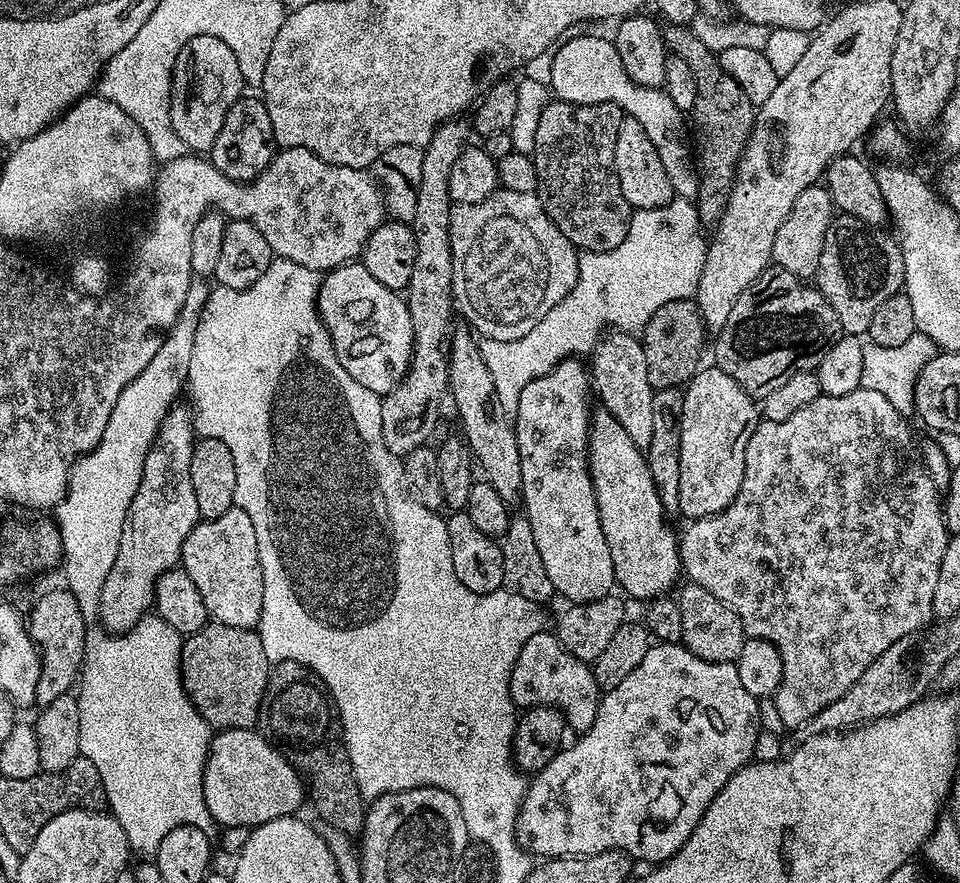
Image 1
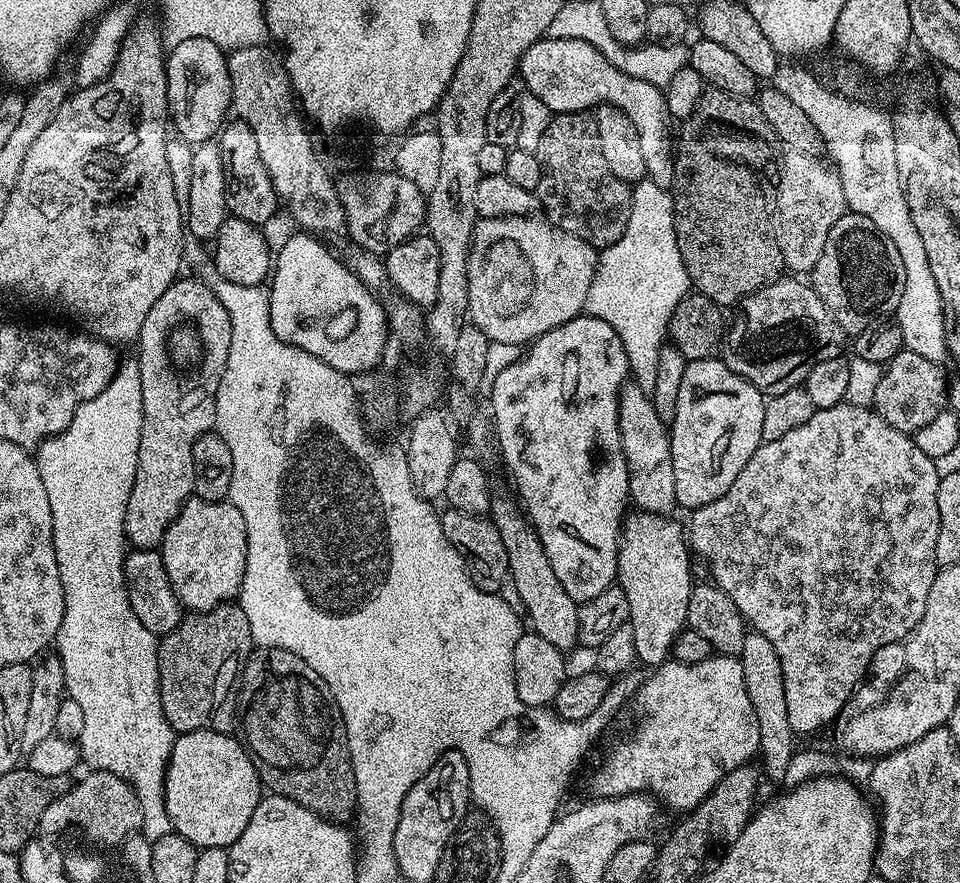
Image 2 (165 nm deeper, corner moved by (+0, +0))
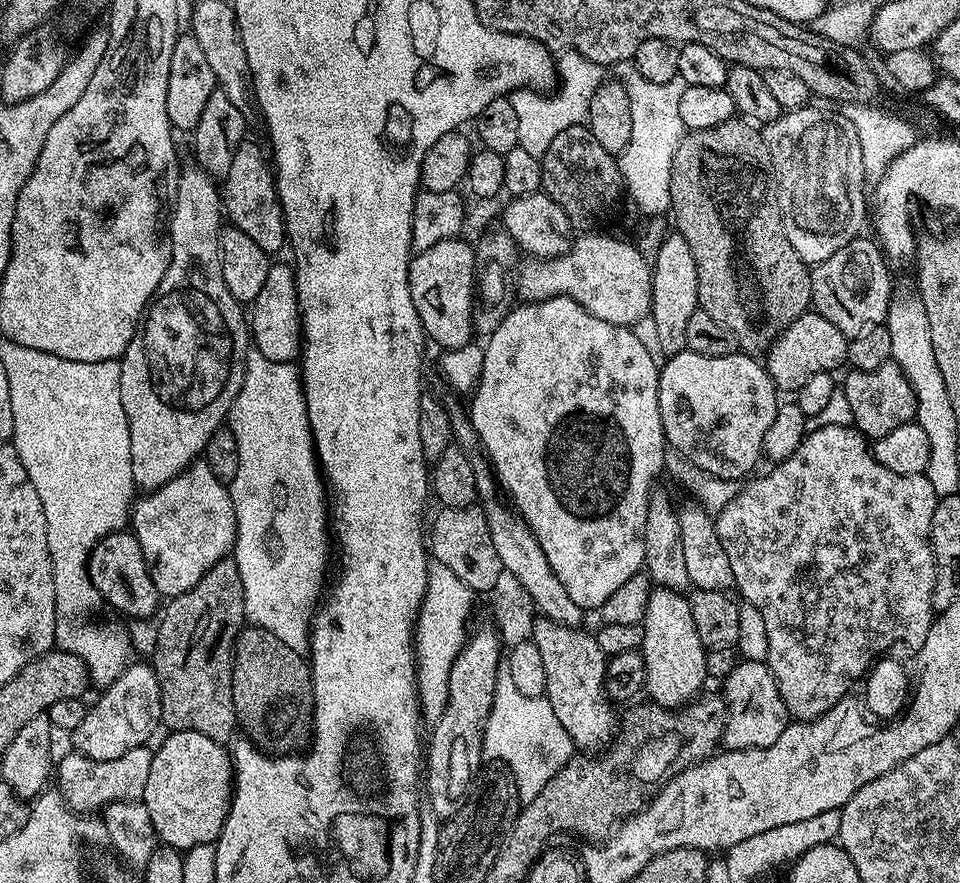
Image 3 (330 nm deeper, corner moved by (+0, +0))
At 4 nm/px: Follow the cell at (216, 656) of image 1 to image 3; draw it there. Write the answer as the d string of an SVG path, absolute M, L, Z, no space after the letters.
M225 558L214 562L214 566L210 566L210 570L206 570L206 574L202 574L199 582L190 590L186 590L186 594L171 597L163 605L159 620L160 625L156 628L156 649L152 652L150 663L156 669L160 687L162 698L160 718L163 727L168 732L206 734L206 738L227 745L233 739L232 728L234 732L237 727L232 701L232 647L240 629L246 624L242 574L238 574L235 559Z

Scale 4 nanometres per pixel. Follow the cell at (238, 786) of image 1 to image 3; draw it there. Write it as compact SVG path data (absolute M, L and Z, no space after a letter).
M168 732L165 740L161 742L160 749L157 747L152 753L152 761L150 762L150 775L146 777L146 790L143 794L143 801L150 810L150 822L154 822L154 830L157 837L167 847L187 850L194 846L202 846L203 844L215 844L222 826L228 817L228 807L232 805L232 790L234 787L234 761L230 755L229 749L225 745L214 742L210 738L206 738L206 734L198 734L197 732Z

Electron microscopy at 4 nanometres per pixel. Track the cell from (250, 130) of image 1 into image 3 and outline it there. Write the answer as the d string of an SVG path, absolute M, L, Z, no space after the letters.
M245 138L234 150L230 170L222 180L222 208L230 219L231 227L242 230L257 246L269 254L275 254L286 244L284 231L284 211L276 193L276 177L269 157L252 141Z

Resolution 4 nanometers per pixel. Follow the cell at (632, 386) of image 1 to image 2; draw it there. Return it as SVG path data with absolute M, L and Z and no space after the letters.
M635 382L625 383L618 393L618 430L622 438L622 454L626 458L628 467L628 494L631 503L641 512L653 512L656 516L667 517L671 508L677 507L674 494L674 462L670 454L670 432L665 421L658 418L658 414L652 409L649 393L640 389Z

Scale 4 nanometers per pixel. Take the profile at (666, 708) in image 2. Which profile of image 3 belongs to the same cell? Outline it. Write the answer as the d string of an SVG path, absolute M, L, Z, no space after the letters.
M741 659L740 664L722 682L722 695L728 707L728 721L724 727L723 747L728 750L765 748L770 746L786 730L790 717L782 694L778 694L778 682L762 660Z

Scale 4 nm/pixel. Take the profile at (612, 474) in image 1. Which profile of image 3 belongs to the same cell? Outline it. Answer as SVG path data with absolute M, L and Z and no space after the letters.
M653 587L650 598L646 602L646 614L644 615L644 637L640 651L644 654L646 662L646 682L644 692L649 696L651 703L661 704L663 708L675 710L691 704L693 700L701 695L704 680L709 679L706 670L706 658L708 653L702 642L698 638L698 630L694 627L694 614L687 595L679 591L672 591L669 588Z

